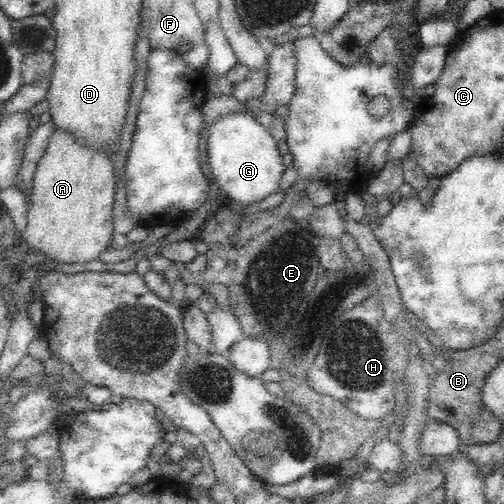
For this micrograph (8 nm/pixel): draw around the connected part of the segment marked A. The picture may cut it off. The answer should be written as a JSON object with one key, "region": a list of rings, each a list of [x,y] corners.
{"region":[[[56,128],[55,134],[50,140],[48,149],[44,154],[42,160],[38,164],[34,179],[32,190],[30,192],[30,201],[28,206],[27,224],[24,232],[21,233],[21,239],[26,240],[30,249],[35,252],[45,254],[48,258],[63,264],[88,264],[92,260],[98,260],[101,252],[104,252],[108,247],[112,246],[113,235],[113,211],[115,202],[115,192],[117,188],[118,179],[115,177],[114,165],[112,157],[108,156],[108,153],[94,149],[94,147],[86,147],[86,143],[78,141],[78,138],[72,137],[72,135],[65,131],[60,131]]]}

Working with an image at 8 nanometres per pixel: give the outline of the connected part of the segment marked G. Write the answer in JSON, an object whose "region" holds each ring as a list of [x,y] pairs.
{"region":[[[234,112],[234,114],[226,114],[224,118],[220,118],[210,130],[207,151],[208,163],[212,172],[211,178],[232,202],[250,207],[263,202],[272,192],[278,192],[288,161],[280,154],[278,144],[267,127],[248,115],[248,112],[244,112],[244,114]]]}

